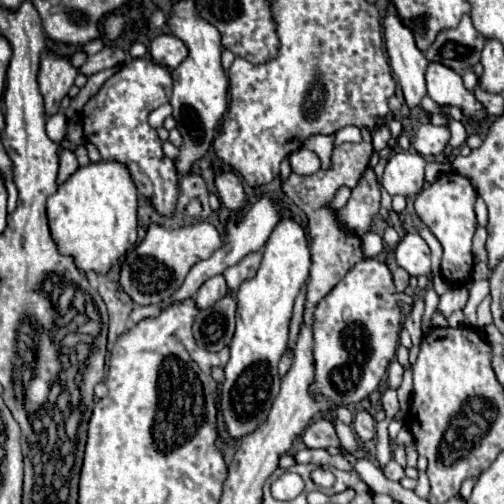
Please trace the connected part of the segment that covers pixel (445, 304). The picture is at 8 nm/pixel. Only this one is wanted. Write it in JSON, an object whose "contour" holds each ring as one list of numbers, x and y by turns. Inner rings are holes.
{"contour":[[450,286,448,292,444,296,440,296,438,310,444,316,450,316,454,310,462,310,466,306,468,296,470,296,470,292,464,286]]}

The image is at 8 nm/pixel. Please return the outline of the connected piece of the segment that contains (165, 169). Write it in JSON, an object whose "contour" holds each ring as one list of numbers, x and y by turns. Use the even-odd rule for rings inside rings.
{"contour":[[134,58,110,76,100,92,92,96,82,110,84,134,96,144,102,160,118,160,126,164,140,198,150,200,160,214,172,214,176,208,178,172,174,162,164,156,162,140,148,124,148,116,160,104,170,102,172,82,174,80,168,68,146,58]]}

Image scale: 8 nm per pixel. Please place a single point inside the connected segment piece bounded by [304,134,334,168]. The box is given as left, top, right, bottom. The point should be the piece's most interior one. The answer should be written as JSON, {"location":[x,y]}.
{"location":[322,145]}

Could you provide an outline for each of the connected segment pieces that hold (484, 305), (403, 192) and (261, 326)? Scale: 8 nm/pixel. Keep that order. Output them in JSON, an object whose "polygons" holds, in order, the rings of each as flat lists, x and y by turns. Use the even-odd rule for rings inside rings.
{"polygons":[[[484,298,478,306,478,326,484,328,492,324,492,314,490,314,490,298]],[[396,152,390,156,382,186,390,196,416,196,424,186,424,158,416,152]],[[294,218,280,220,264,246,262,264,256,276,246,280,236,292,236,332,230,344,230,362,224,368,226,380,220,398,222,416,234,440,256,430,256,426,264,422,280,390,278,360,288,348,294,300,310,276,310,266,310,246,302,226]]]}

